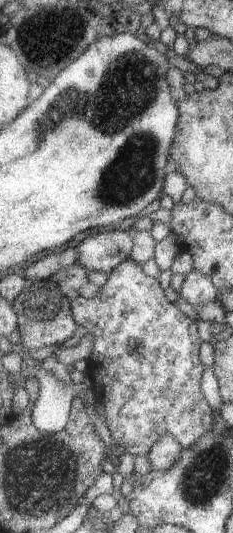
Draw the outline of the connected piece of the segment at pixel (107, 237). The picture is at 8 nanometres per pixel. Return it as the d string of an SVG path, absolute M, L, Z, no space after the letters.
M131 230L97 232L76 246L80 252L79 264L90 272L98 270L109 275L114 268L118 268L126 258L131 256L134 244Z

